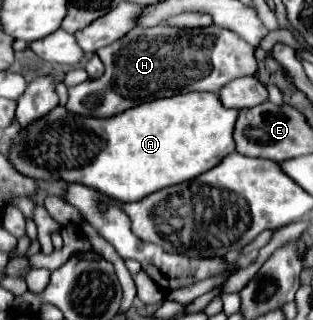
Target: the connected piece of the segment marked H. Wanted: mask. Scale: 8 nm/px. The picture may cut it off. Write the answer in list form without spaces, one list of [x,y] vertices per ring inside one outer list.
[[[216,24],[204,28],[174,28],[174,26],[134,26],[124,38],[96,52],[104,64],[104,74],[68,88],[66,108],[96,118],[110,118],[142,102],[156,98],[186,94],[186,92],[218,92],[224,84],[240,76],[256,72],[254,48],[236,32]]]

